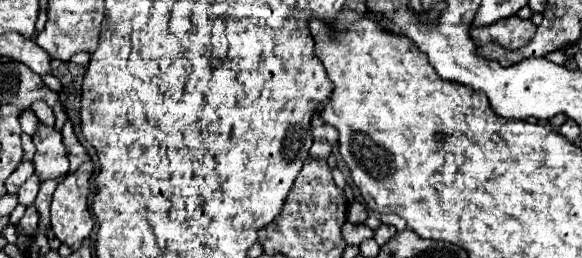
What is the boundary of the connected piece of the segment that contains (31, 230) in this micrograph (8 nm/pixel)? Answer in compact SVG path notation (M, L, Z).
M28 206L26 214L22 216L22 220L18 222L18 230L24 232L26 236L36 236L38 232L38 222L40 222L40 214L36 212L36 206Z

